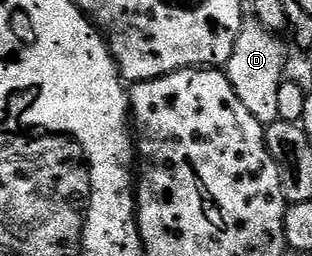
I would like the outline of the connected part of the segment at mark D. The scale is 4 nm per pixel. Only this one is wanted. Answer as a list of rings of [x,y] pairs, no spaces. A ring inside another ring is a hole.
[[[248,27],[241,32],[234,43],[226,72],[238,99],[262,123],[271,123],[278,118],[278,91],[285,80],[284,45],[268,30],[259,27]]]

